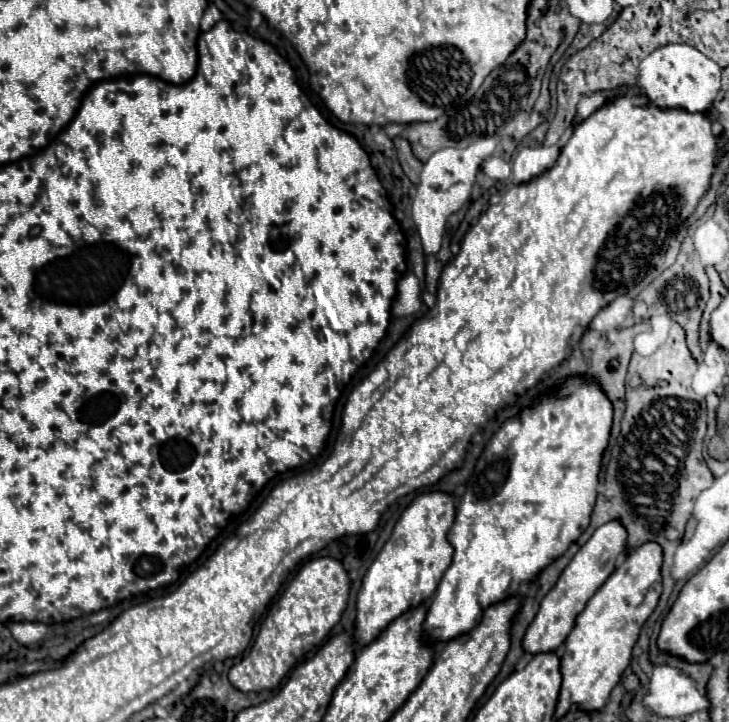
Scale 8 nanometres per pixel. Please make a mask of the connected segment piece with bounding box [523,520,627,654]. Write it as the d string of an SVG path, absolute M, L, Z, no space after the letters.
M611 520L599 526L593 532L593 536L579 548L579 552L573 556L569 566L561 572L557 584L543 598L537 616L527 628L527 634L523 638L525 652L539 654L539 652L557 650L571 632L577 614L585 608L587 600L599 590L599 586L609 578L609 574L615 570L619 558L623 558L625 552L627 552L627 530L621 524L621 520Z

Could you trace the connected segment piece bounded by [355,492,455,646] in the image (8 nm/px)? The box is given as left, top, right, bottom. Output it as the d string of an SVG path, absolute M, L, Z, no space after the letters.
M425 492L419 494L397 520L391 538L369 566L359 596L357 596L357 620L355 640L365 646L369 638L381 634L381 626L387 626L397 614L425 602L437 590L445 570L453 560L453 546L449 546L449 526L453 526L455 498L447 492Z

